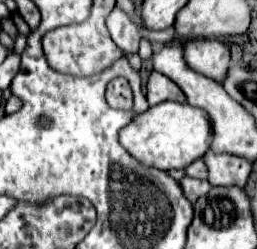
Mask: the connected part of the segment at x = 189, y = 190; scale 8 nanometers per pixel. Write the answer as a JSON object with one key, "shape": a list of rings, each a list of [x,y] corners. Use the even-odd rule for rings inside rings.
{"shape":[[[184,177],[180,181],[180,187],[184,191],[184,197],[194,203],[198,197],[206,195],[210,191],[210,183],[208,181],[198,181],[198,179],[192,179],[192,177]]]}

